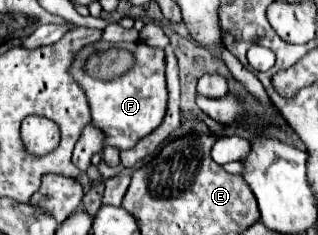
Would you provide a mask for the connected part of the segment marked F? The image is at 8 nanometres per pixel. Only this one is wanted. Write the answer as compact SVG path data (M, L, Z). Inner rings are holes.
M143 41L121 43L121 47L127 47L135 53L135 67L121 79L113 79L113 81L93 79L83 69L81 71L73 69L73 65L71 65L71 73L85 91L93 117L91 123L99 131L103 131L105 147L115 147L119 151L125 151L125 149L133 149L139 139L143 139L161 125L167 109L167 87L165 87L163 49L149 47Z

